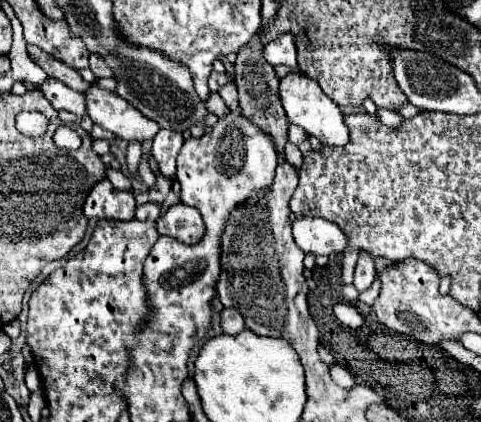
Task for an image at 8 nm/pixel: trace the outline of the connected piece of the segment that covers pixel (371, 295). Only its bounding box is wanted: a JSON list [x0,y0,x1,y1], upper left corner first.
[358,272,381,306]

